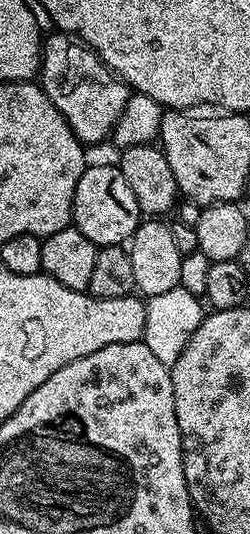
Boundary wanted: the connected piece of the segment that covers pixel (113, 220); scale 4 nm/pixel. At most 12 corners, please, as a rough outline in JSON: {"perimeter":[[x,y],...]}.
{"perimeter":[[86,165],[72,225],[100,248],[142,221],[120,165]]}

